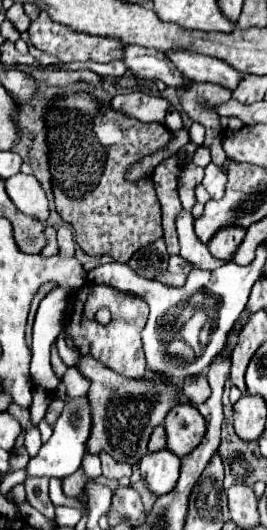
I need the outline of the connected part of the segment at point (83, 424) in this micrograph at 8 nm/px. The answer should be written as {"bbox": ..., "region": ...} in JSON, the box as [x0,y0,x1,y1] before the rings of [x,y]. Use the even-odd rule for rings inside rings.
{"bbox":[27,384,91,478],"region":[[[59,384],[55,388],[55,396],[65,400],[65,406],[61,410],[59,420],[53,426],[53,436],[49,442],[45,442],[35,458],[29,460],[27,464],[27,476],[47,476],[47,478],[65,478],[71,476],[73,472],[79,470],[83,454],[85,454],[85,442],[89,440],[91,434],[91,408],[89,400],[85,398],[71,398],[65,392],[65,384]]]}

